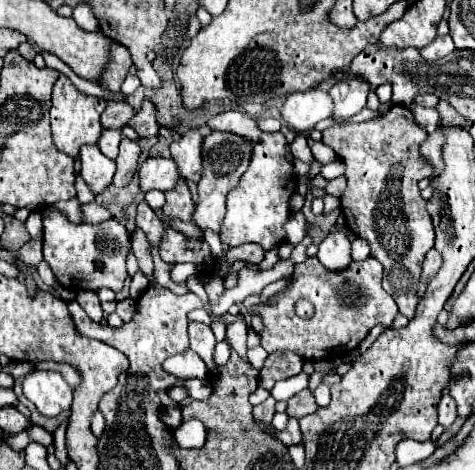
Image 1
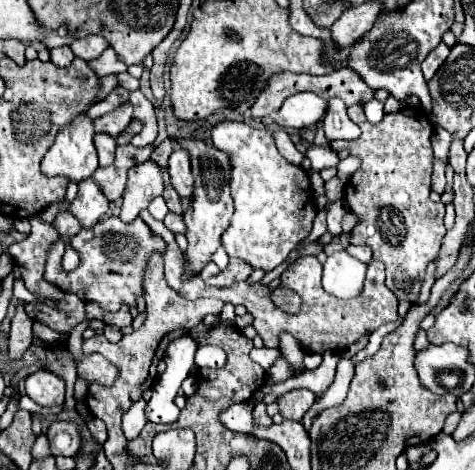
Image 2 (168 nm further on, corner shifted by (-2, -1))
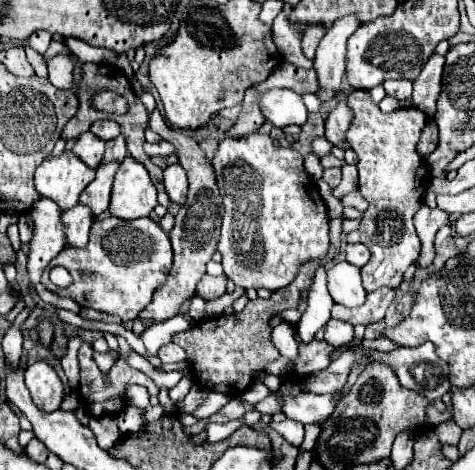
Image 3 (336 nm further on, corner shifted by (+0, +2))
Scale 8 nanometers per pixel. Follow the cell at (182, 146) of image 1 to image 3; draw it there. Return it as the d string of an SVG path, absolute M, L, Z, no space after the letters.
M179 162L165 168L163 184L165 184L165 190L167 190L169 198L171 198L171 202L185 204L189 182L187 182L187 174L185 174L185 170L183 170L183 166Z

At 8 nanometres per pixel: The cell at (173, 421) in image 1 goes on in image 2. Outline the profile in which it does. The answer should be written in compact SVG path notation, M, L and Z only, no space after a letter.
M177 337L169 343L163 361L167 369L155 379L153 397L147 403L147 421L151 423L173 423L179 417L179 409L173 403L181 383L193 367L197 341L193 337Z

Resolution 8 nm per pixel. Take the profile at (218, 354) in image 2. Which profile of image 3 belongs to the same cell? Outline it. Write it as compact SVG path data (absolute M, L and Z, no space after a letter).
M167 344L167 346L163 346L157 356L159 356L165 364L169 364L169 362L181 362L181 360L187 358L185 350L183 350L181 346L177 346L177 344Z

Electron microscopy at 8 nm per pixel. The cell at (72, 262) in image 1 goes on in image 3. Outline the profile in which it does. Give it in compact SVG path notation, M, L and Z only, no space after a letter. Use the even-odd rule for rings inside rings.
M109 216L93 222L89 244L85 248L63 248L43 270L41 284L55 294L73 298L83 308L117 314L123 318L123 322L127 322L137 318L139 312L151 302L155 288L159 288L165 282L165 276L171 270L171 262L173 252L169 236L161 230L157 222L153 222L151 218L121 220ZM53 266L65 266L73 278L73 284L67 288L55 286L49 280L49 270ZM81 270L93 272L97 280L81 278Z

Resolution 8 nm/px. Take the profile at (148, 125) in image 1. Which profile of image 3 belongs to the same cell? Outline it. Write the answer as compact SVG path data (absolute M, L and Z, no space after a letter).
M119 134L119 138L113 138L107 142L107 150L105 150L105 158L103 162L109 160L121 160L127 156L127 140L123 134Z

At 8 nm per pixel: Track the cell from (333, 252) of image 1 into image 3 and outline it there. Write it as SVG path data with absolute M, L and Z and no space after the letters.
M335 262L327 270L327 288L331 298L337 304L355 308L365 302L365 290L361 286L361 274L359 268L349 262Z

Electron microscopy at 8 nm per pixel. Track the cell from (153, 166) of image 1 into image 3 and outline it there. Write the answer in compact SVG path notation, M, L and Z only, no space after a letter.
M125 158L115 174L109 212L115 218L135 220L149 216L157 204L157 188L153 186L149 172L133 158Z

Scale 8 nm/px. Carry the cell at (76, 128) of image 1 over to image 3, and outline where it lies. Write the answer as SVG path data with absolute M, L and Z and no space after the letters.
M63 150L59 156L49 154L35 170L35 188L41 196L51 198L61 210L79 202L83 188L95 178L95 168L85 166L73 150Z

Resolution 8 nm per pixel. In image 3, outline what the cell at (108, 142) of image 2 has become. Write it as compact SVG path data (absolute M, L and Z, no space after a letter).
M85 132L79 136L79 140L73 146L73 152L91 168L97 168L105 154L105 142L91 132Z

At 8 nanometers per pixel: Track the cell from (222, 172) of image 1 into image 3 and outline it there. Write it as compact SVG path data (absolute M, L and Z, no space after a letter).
M155 110L149 116L149 128L157 132L163 140L171 142L175 146L179 164L185 168L189 178L189 196L187 202L181 206L179 214L175 216L175 228L169 232L171 244L173 244L173 266L169 272L169 278L165 280L165 286L157 288L157 294L153 294L151 304L139 314L141 318L153 318L155 322L163 322L177 314L183 300L191 298L195 294L195 286L205 274L205 264L211 260L215 252L215 244L219 240L219 228L221 228L221 214L223 214L223 202L221 192L215 180L215 170L209 162L209 158L203 154L195 138L177 132L165 124L159 110Z

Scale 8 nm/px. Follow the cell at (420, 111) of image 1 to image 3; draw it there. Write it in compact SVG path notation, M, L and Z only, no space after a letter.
M431 54L427 64L423 66L421 74L413 80L413 106L423 110L425 114L435 112L435 102L441 92L441 74L443 74L445 56Z

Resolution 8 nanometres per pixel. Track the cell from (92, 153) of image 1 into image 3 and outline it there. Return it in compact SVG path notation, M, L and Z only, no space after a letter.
M73 206L73 210L63 212L63 224L67 234L67 246L87 246L89 230L93 224L93 212L87 206Z

